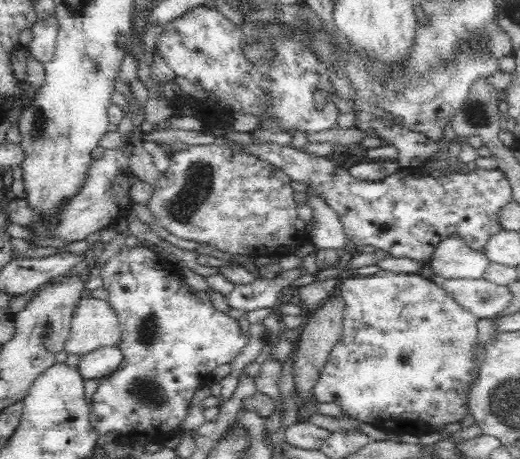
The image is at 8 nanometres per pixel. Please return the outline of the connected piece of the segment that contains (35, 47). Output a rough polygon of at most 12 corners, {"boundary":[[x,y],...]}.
{"boundary":[[57,19],[35,21],[29,54],[45,65],[53,59]]}

